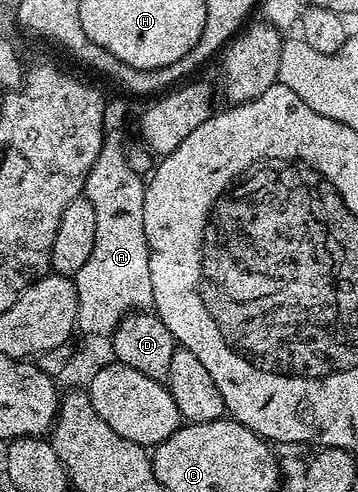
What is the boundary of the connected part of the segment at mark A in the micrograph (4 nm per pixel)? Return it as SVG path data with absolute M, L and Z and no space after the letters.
M107 136L95 164L85 179L83 195L95 209L94 249L86 265L73 278L77 290L77 328L84 335L112 335L118 322L131 311L148 309L153 305L151 290L150 250L143 229L143 198L145 185L142 175L132 170L127 150L119 138Z

